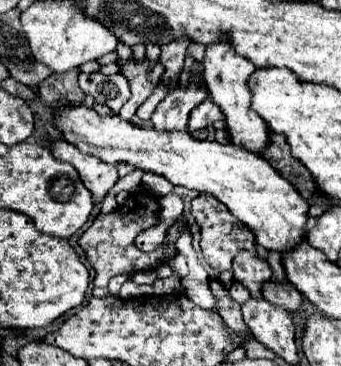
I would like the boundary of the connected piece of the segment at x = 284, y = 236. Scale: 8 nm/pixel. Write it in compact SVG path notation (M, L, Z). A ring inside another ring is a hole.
M74 107L56 111L56 123L62 137L76 145L82 153L94 155L106 163L130 163L142 171L158 173L172 185L196 189L218 197L232 215L256 235L256 245L278 251L280 255L292 251L296 243L306 239L306 221L310 203L294 191L294 185L282 177L264 157L240 149L232 143L220 145L216 141L198 141L190 133L166 133L156 129L142 129L122 121L118 115L98 115L94 109Z

